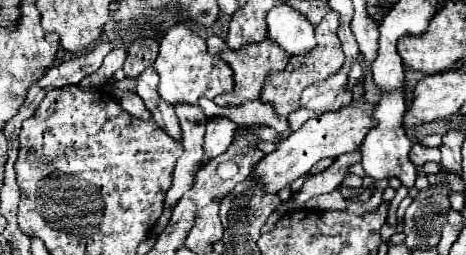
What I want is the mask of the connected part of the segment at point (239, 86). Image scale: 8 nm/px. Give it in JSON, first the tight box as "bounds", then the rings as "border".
{"bounds":[208,36,288,106],"border":[[[210,36],[210,38],[208,38],[208,48],[210,48],[210,50],[216,50],[216,48],[228,50],[228,52],[222,52],[220,56],[222,56],[224,62],[230,64],[230,68],[232,68],[232,72],[234,72],[234,90],[232,90],[232,94],[222,94],[222,96],[218,96],[218,98],[214,100],[214,102],[220,104],[220,106],[224,106],[224,104],[242,104],[242,102],[248,102],[248,100],[256,100],[256,98],[260,96],[260,92],[262,92],[262,86],[264,86],[264,82],[266,82],[266,78],[268,78],[268,72],[274,70],[274,68],[276,68],[276,70],[282,70],[282,68],[286,68],[286,64],[288,64],[288,54],[284,54],[284,50],[280,50],[280,48],[278,48],[276,44],[272,44],[270,40],[264,40],[264,42],[260,42],[260,44],[250,44],[250,46],[244,48],[242,52],[232,52],[222,38]]]}

